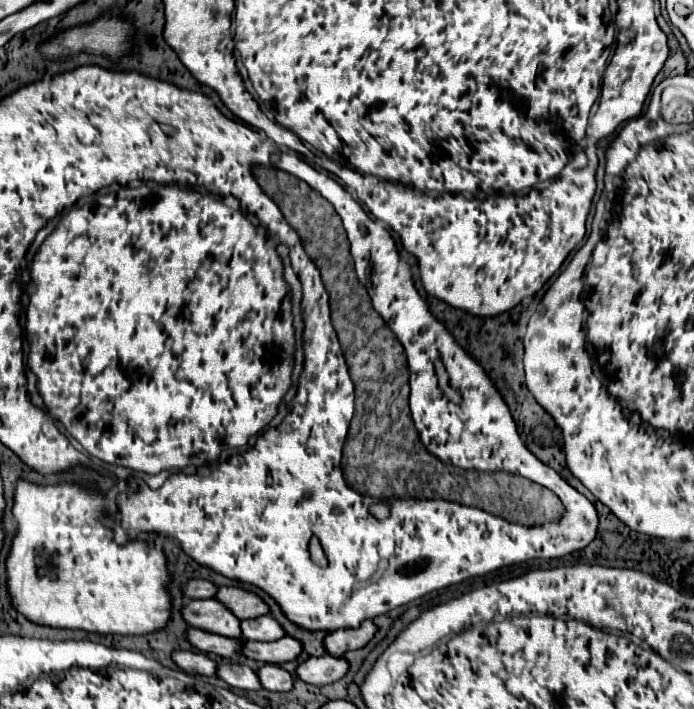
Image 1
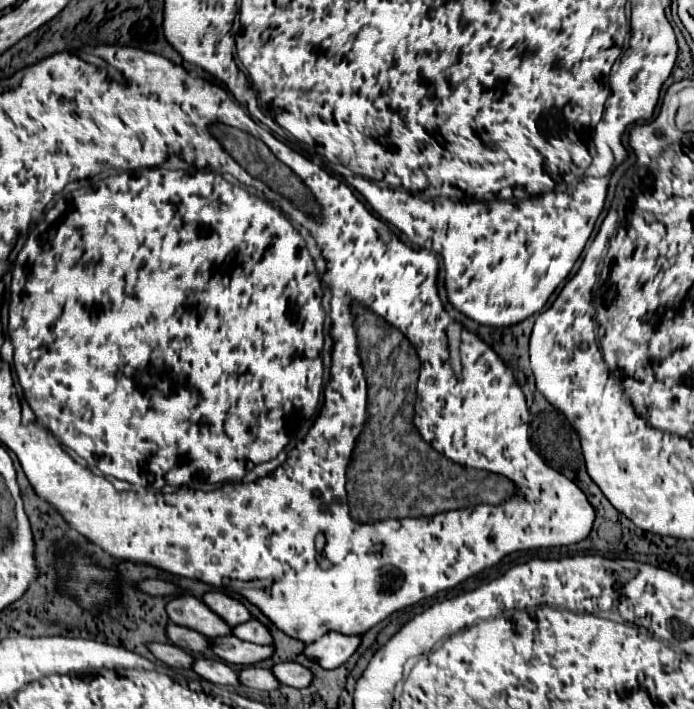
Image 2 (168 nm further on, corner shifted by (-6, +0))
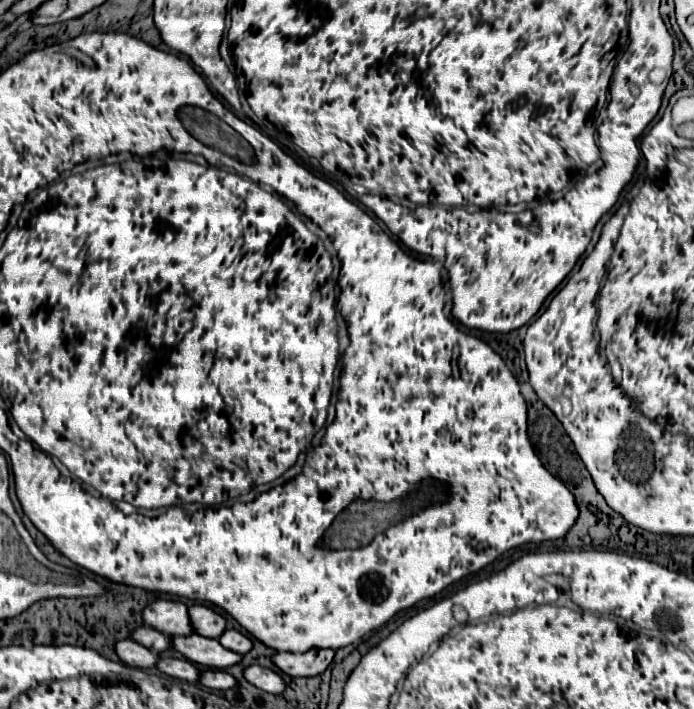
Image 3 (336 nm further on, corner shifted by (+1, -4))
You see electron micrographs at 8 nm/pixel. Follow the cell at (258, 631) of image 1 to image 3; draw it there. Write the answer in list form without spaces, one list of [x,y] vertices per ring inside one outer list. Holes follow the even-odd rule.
[[[234,629],[224,631],[218,641],[220,641],[220,645],[222,645],[224,649],[230,649],[230,651],[240,653],[240,655],[244,655],[246,651],[252,649],[252,641],[250,641],[246,635],[242,635],[242,633],[234,631]]]

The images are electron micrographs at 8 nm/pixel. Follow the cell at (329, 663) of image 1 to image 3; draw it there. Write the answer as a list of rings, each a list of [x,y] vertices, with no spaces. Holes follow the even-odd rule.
[[[252,665],[252,667],[246,667],[244,669],[244,679],[248,683],[252,683],[254,687],[266,691],[266,693],[280,693],[284,689],[284,681],[278,673],[266,669],[266,667],[258,667],[258,665]]]

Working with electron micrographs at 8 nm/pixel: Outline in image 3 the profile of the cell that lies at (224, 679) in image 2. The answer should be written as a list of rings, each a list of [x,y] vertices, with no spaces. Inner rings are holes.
[[[162,657],[156,663],[156,669],[160,669],[162,673],[182,679],[182,681],[190,681],[196,683],[196,667],[186,661],[186,659],[174,659],[174,657]]]

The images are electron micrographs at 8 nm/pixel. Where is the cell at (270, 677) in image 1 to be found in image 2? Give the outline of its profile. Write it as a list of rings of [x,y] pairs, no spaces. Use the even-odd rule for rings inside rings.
[[[247,667],[239,673],[239,679],[243,685],[253,687],[253,689],[261,689],[261,691],[273,691],[279,689],[281,683],[279,679],[273,675],[271,669],[261,669],[261,667]]]

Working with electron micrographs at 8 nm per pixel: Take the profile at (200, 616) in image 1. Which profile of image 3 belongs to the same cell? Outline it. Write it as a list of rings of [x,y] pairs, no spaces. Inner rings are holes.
[[[168,599],[154,601],[144,607],[142,619],[148,627],[168,637],[192,633],[192,625],[188,621],[188,609],[180,601],[168,601]]]

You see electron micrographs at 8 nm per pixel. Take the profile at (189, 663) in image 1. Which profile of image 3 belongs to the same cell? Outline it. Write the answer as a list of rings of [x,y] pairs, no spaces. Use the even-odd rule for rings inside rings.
[[[132,639],[118,641],[118,643],[114,645],[114,649],[116,649],[116,655],[120,657],[120,661],[126,663],[126,665],[130,665],[130,667],[150,669],[150,667],[154,667],[156,661],[158,661],[158,655],[156,655],[156,653],[148,651],[146,647],[138,645],[138,643],[132,641]]]

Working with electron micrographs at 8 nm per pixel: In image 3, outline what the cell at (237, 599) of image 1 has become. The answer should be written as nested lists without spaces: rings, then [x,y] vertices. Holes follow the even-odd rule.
[[[192,605],[188,609],[188,615],[190,615],[190,623],[192,623],[194,633],[198,633],[202,637],[218,639],[220,633],[226,629],[226,619],[204,605]]]

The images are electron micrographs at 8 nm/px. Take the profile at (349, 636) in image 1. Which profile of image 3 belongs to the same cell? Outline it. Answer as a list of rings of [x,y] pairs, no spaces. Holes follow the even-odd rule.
[[[310,649],[308,653],[274,653],[272,663],[290,677],[314,677],[332,663],[332,649]]]

